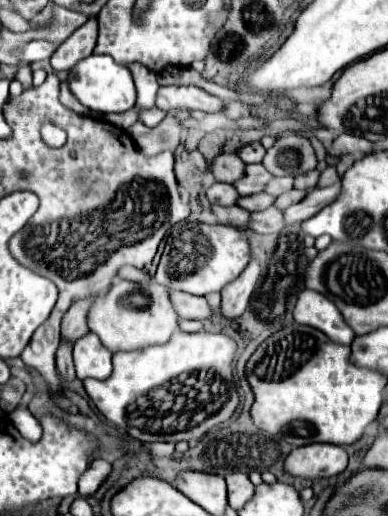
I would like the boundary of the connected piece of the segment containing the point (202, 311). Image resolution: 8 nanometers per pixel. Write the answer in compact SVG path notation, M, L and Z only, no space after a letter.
M171 291L169 297L177 315L183 319L207 319L211 315L211 307L207 305L205 297L189 295L183 291Z

